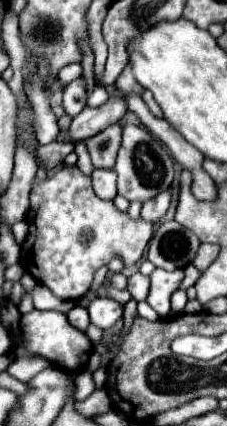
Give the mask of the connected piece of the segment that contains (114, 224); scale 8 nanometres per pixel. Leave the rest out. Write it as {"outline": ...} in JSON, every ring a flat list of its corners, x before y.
{"outline":[[73,166,73,168,61,168,61,170,57,170,51,178,45,178,45,180,33,180,33,186,31,186,31,208,29,208,27,212,26,220,27,224,29,224,29,234,27,234,27,238,25,238,23,246,21,246,21,266,23,266,39,284,47,286,57,298,61,298,61,300,73,300,73,302,79,300,79,298,91,288,93,278,95,278,95,272,97,272,103,264,109,264,109,260,113,258,115,252,123,256,125,266,131,266,131,264,139,262,139,258,141,258,143,250,147,248,147,242,151,240,151,234,153,234,153,224,149,224,149,222,145,222,145,220,141,220,141,218,131,220,127,214,117,212,115,206,113,206,113,202,97,198,95,192,93,192,93,188,91,188,91,178,89,178,89,176,83,176,77,166]]}

